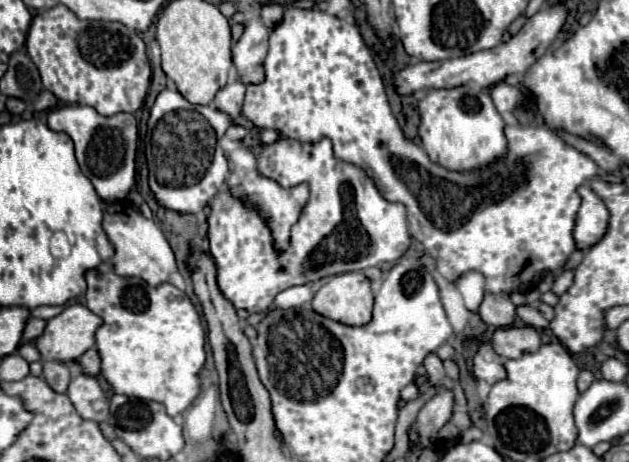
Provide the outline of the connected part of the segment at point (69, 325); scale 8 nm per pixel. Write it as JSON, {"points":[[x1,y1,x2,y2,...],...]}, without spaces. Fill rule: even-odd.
{"points":[[76,303,48,321,46,331,36,339,42,359,58,359,62,363,76,361,96,341,94,333,102,319,86,305]]}

